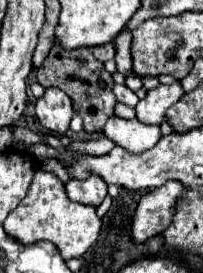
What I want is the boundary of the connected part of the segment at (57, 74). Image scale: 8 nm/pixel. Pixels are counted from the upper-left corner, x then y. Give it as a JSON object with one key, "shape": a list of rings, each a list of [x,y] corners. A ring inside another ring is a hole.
{"shape":[[[62,47],[52,49],[46,61],[38,67],[36,79],[44,89],[58,87],[72,99],[72,107],[82,117],[86,133],[102,131],[102,125],[108,121],[108,117],[114,115],[114,103],[116,103],[112,93],[114,81],[110,73],[104,69],[102,61],[98,61],[90,53],[90,49],[74,49],[74,51],[62,51]]]}

